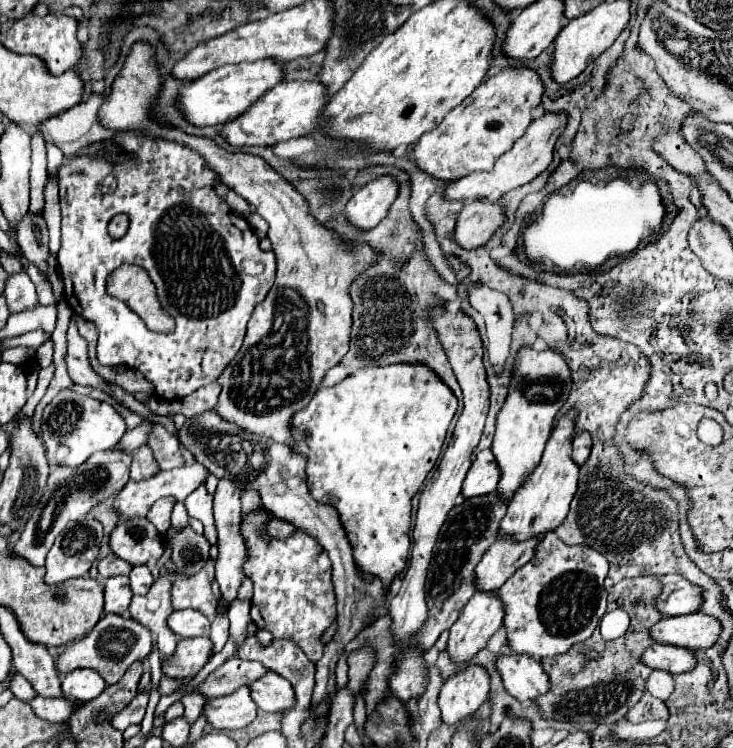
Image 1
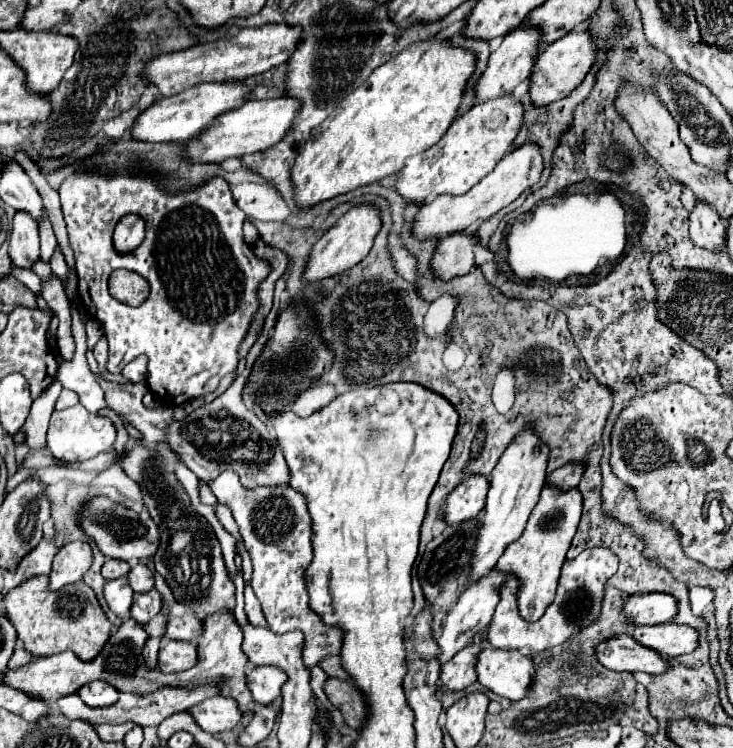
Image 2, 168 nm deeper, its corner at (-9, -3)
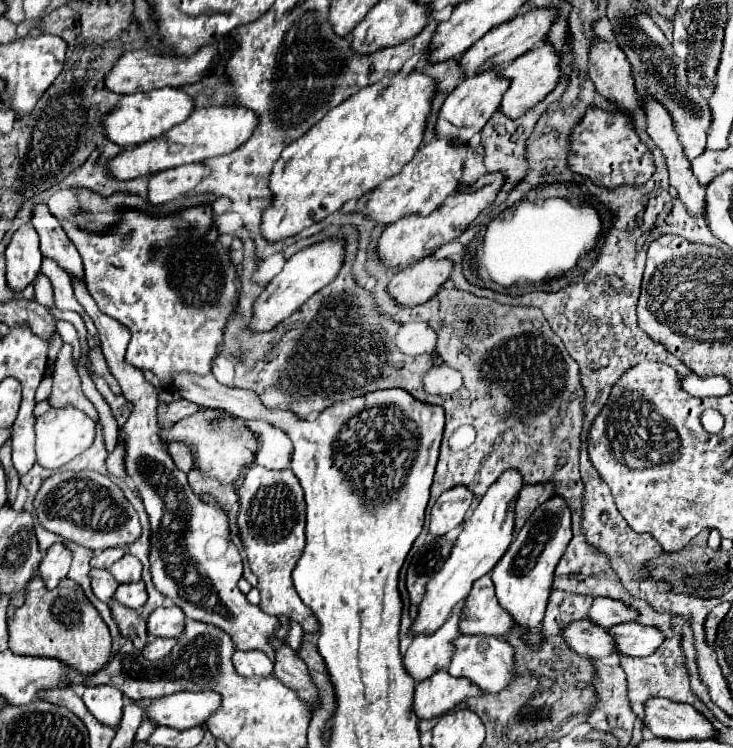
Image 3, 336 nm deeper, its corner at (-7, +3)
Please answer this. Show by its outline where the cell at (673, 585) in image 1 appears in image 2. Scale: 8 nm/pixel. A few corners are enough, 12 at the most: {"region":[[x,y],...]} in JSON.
{"region":[[633,595],[623,613],[633,625],[659,625],[675,617],[671,595]]}

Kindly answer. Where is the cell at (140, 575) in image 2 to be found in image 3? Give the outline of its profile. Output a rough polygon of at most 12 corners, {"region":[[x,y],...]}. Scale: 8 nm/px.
{"region":[[127,553],[109,571],[119,583],[141,579],[141,561]]}

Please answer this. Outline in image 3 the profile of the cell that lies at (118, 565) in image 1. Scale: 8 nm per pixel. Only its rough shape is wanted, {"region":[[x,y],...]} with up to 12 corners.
{"region":[[105,549],[91,559],[91,567],[109,569],[125,549]]}

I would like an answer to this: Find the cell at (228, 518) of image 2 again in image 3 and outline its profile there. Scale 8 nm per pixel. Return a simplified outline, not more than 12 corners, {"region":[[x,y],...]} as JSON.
{"region":[[223,409],[197,411],[169,429],[205,477],[231,485],[253,467],[249,427]]}

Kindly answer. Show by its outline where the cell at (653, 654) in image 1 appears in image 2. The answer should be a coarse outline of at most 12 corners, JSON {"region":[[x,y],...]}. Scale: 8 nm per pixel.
{"region":[[613,635],[595,647],[611,671],[663,673],[667,659],[631,635]]}

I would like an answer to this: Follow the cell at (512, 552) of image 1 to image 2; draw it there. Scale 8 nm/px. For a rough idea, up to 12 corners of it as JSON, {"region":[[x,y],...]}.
{"region":[[493,569],[465,589],[447,613],[439,663],[489,627],[507,579]]}

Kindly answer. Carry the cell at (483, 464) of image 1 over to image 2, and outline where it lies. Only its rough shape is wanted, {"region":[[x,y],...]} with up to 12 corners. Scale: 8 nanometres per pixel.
{"region":[[467,477],[445,497],[443,521],[475,519],[485,507],[487,477]]}

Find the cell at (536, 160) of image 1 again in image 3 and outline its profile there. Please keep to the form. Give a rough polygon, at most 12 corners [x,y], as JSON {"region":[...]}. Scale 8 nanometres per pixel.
{"region":[[501,171],[459,187],[429,215],[391,223],[377,245],[407,267],[457,239],[493,205]]}

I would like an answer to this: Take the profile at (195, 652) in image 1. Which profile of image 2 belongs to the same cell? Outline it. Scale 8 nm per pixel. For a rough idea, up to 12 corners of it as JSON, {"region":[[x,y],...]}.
{"region":[[167,641],[157,665],[163,673],[193,667],[197,647],[187,641]]}

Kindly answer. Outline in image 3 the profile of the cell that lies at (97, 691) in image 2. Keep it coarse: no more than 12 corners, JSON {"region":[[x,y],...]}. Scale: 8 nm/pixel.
{"region":[[111,685],[85,687],[83,703],[97,721],[115,727],[123,693]]}

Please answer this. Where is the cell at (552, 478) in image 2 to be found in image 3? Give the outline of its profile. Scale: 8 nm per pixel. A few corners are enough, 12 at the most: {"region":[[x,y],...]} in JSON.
{"region":[[529,483],[519,493],[515,531],[555,495],[555,483]]}

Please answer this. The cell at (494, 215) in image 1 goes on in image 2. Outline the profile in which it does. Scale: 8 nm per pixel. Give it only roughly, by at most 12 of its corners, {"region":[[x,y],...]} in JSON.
{"region":[[451,233],[439,241],[431,271],[441,281],[475,267],[475,235]]}

